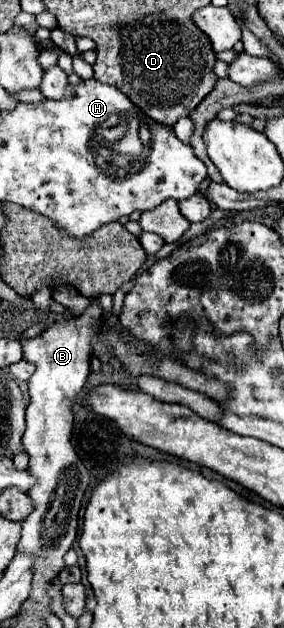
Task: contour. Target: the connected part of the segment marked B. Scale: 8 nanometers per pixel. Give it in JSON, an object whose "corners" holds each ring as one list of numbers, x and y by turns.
{"corners":[[92,299,90,309,82,317,66,317,64,321,60,319,42,335,22,341,24,359,36,365,36,373,28,381,30,405,26,409,26,431,22,443,30,455,28,471,38,477,38,483,28,491,36,507,22,521,18,551,36,555,30,597,44,605,46,611,50,611,50,597,46,589,50,581,62,571,62,557,76,539,78,513,90,483,90,475,72,445,72,403,88,379,86,365,90,365,88,359,92,353,92,339,98,335,100,321,102,309]]}

